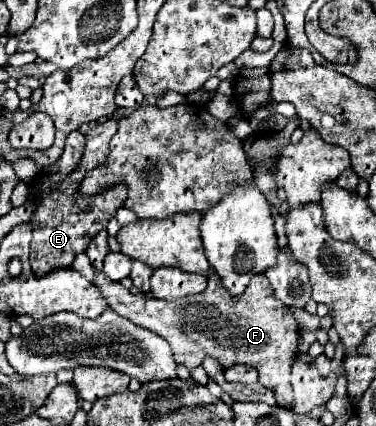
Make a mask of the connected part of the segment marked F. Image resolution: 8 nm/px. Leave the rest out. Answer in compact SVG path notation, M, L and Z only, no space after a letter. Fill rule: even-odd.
M97 271L95 285L115 313L167 339L173 349L173 357L179 365L191 371L195 367L201 367L205 357L213 357L223 369L233 365L253 367L259 373L259 383L275 393L277 405L291 405L293 395L289 371L291 363L295 361L295 355L299 353L299 327L289 309L273 295L265 275L253 275L247 291L239 297L233 297L229 295L229 291L225 291L221 279L211 273L209 285L203 293L173 301L147 297L143 293L133 295L121 283L109 281L103 271Z

